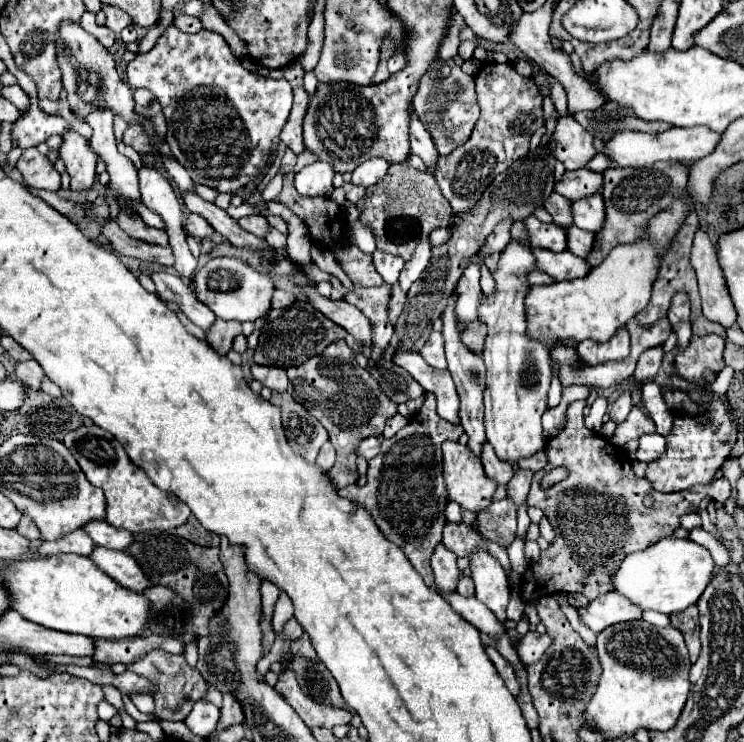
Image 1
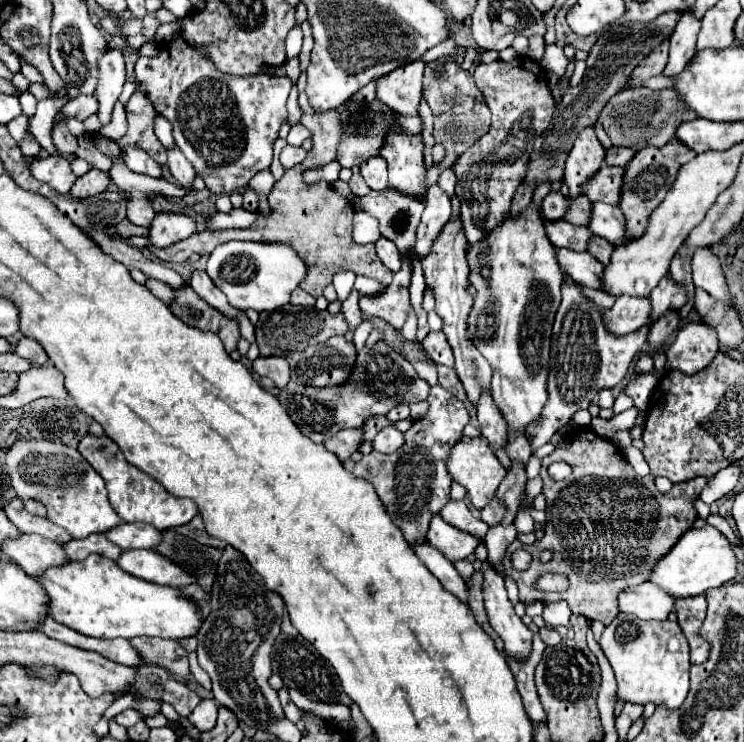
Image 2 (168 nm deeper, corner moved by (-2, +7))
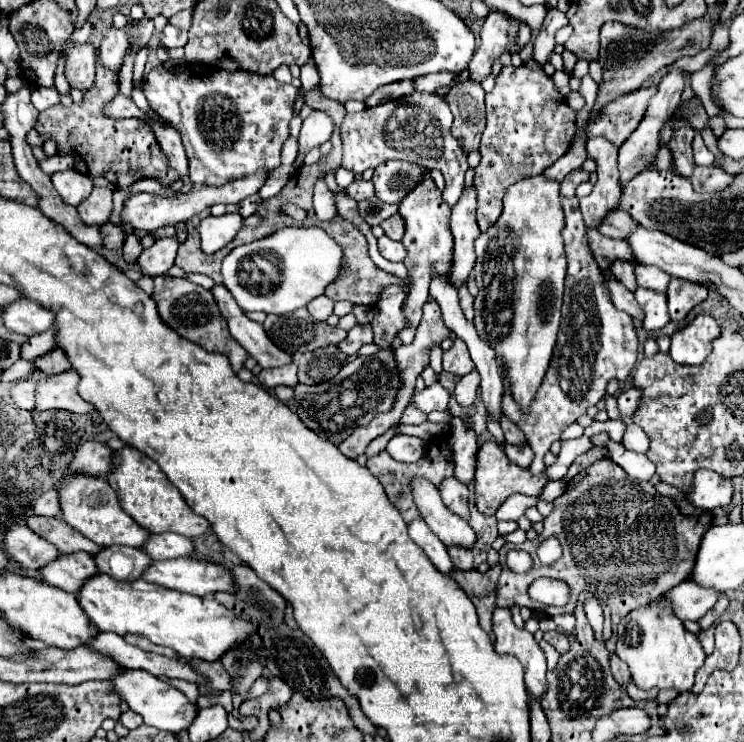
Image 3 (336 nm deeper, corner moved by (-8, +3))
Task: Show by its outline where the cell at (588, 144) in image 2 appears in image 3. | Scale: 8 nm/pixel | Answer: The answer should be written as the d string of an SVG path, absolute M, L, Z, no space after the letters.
M590 137L586 143L588 159L596 161L596 175L598 181L592 193L580 199L580 211L584 215L586 227L594 227L608 209L616 207L620 197L620 169L618 169L618 147L614 147L604 137Z

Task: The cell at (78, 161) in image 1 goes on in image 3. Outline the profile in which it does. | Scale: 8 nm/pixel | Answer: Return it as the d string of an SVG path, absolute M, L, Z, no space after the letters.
M94 187L92 193L80 203L80 219L88 225L104 225L110 219L112 211L112 189Z

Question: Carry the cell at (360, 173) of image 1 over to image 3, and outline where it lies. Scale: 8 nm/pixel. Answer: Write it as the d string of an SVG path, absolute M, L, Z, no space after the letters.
M386 161L374 169L372 183L376 187L376 197L384 203L400 203L404 193L420 181L424 169L406 161Z

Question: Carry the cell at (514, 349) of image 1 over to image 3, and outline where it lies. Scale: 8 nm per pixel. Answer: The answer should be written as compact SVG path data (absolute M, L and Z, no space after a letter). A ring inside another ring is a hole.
M542 175L522 179L508 187L504 195L504 211L496 225L476 239L476 265L474 277L478 283L478 297L474 301L474 327L492 345L500 365L504 365L506 379L510 381L510 395L522 407L528 409L534 401L542 379L548 371L552 349L556 343L556 333L560 327L560 307L564 297L564 277L566 277L566 255L560 229L564 227L564 213L558 201L560 183L548 181ZM502 265L512 265L514 275L504 275Z

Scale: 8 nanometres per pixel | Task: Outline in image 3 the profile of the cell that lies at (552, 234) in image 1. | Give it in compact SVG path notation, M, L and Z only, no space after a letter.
M586 229L586 237L588 237L592 257L600 265L602 271L608 271L610 263L616 259L626 259L626 261L634 263L632 257L628 257L628 245L624 245L624 239L604 237L604 235L596 233L596 229Z

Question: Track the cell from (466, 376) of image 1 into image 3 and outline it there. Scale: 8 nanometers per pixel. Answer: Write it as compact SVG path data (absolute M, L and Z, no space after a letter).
M466 189L460 201L452 209L450 217L450 231L454 237L454 251L452 251L452 267L446 275L454 289L460 289L476 261L474 255L474 241L480 235L476 225L476 191Z

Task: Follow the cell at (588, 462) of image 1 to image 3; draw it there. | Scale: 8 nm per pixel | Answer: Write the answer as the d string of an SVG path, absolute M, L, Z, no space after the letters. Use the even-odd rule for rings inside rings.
M604 457L586 467L584 473L576 475L564 493L554 499L554 511L544 519L544 531L538 535L538 541L526 541L522 545L504 543L500 549L502 573L496 589L496 605L510 607L518 603L520 607L546 615L574 613L578 595L586 591L610 607L612 627L616 627L632 609L656 601L662 593L688 577L700 537L704 535L704 529L710 527L710 519L710 515L682 515L672 499L662 497L646 481L632 479L620 465ZM546 537L558 537L564 549L562 559L550 567L536 559L536 549ZM508 549L528 551L534 559L534 567L526 575L512 573L504 561ZM538 577L564 579L572 587L572 599L568 605L550 607L532 601L528 597L528 585Z

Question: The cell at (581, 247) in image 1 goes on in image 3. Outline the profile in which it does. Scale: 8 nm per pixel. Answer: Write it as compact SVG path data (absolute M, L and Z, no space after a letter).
M622 259L614 261L614 263L610 265L610 273L612 273L618 281L622 281L628 289L636 291L636 277L634 277L634 267L632 267L630 261L622 261Z

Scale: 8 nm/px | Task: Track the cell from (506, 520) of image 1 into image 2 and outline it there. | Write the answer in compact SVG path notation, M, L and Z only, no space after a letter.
M512 463L510 469L508 469L508 475L504 477L504 481L500 483L498 491L496 491L496 497L502 499L508 507L508 513L504 517L502 523L510 523L516 515L516 509L518 509L518 497L520 493L524 491L524 485L526 485L526 465L518 465L518 463Z

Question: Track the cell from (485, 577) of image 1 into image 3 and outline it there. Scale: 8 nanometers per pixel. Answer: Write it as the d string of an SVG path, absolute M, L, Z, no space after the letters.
M496 607L492 617L492 631L496 635L496 651L514 655L524 667L526 689L540 699L546 689L546 657L532 633L518 629L512 621L510 609Z

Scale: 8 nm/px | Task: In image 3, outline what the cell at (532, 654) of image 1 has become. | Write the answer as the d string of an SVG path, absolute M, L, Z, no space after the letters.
M548 631L544 633L544 639L558 651L558 653L566 653L570 643L568 643L568 637L562 633L562 631Z

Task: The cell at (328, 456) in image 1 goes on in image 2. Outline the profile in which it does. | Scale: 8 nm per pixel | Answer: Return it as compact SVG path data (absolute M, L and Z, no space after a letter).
M346 429L336 433L330 441L326 441L326 449L336 453L340 461L348 461L354 451L358 451L362 443L362 429Z

